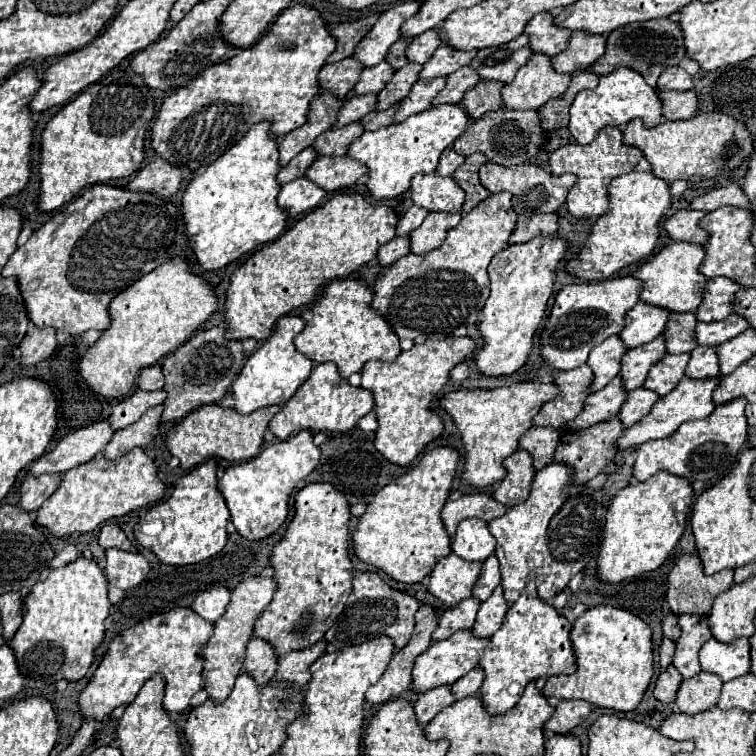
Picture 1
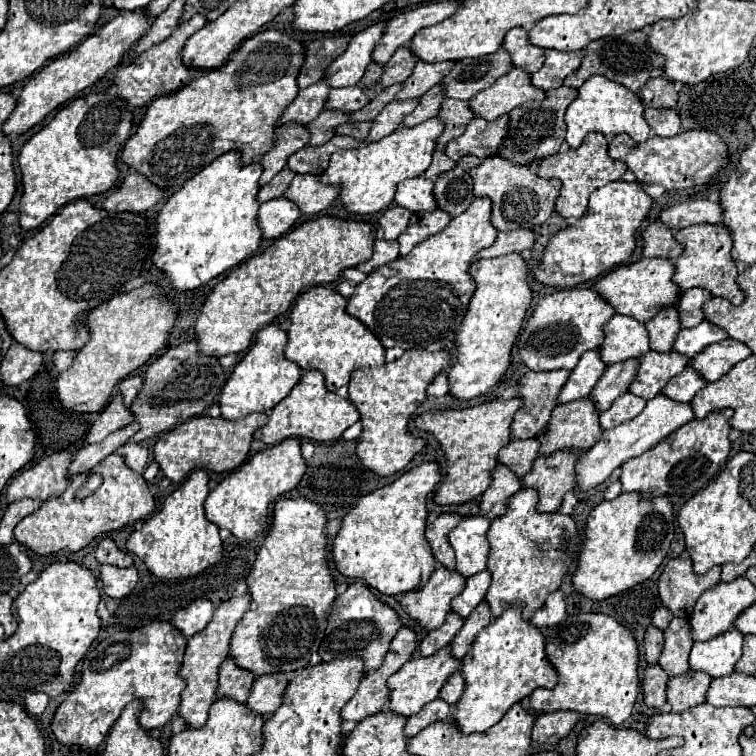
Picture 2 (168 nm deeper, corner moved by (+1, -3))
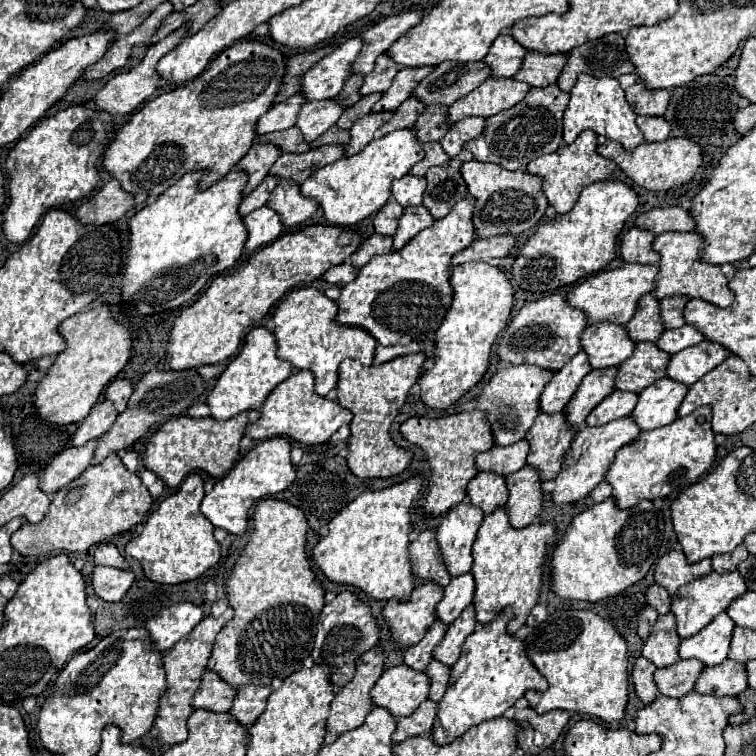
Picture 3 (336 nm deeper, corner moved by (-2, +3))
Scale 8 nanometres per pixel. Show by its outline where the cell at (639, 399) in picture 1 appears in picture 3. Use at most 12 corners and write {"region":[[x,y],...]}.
{"region":[[613,390],[585,424],[601,426],[629,416],[637,394]]}

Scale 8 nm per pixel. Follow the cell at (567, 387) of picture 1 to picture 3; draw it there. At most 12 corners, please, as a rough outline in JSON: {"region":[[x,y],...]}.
{"region":[[497,370],[477,394],[495,446],[525,438],[553,372]]}

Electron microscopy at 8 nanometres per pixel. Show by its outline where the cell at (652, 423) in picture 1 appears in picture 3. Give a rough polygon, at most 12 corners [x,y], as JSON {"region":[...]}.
{"region":[[629,416],[579,428],[551,492],[555,504],[583,500],[615,452],[635,440]]}

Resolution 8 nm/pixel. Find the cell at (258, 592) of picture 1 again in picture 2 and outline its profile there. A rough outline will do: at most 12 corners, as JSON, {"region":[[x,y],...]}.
{"region":[[250,594],[216,608],[188,638],[178,714],[200,728],[216,700],[218,670]]}

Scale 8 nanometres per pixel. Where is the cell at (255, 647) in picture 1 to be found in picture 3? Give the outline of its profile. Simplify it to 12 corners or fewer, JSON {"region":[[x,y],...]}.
{"region":[[205,670],[193,708],[227,712],[235,688]]}

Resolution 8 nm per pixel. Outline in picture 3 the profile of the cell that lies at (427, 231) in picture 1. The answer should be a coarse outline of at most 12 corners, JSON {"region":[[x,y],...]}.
{"region":[[425,206],[403,208],[393,248],[433,224]]}

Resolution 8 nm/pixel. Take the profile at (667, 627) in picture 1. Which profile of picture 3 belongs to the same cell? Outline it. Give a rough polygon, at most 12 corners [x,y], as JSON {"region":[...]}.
{"region":[[659,584],[647,588],[647,604],[669,612],[669,594]]}

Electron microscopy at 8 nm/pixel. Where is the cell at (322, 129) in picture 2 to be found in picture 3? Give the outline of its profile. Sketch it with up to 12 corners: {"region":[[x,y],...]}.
{"region":[[293,126],[255,142],[271,142],[281,152],[309,150],[301,132]]}

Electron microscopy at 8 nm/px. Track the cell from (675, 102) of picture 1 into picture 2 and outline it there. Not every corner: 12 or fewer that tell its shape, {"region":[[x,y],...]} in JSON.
{"region":[[646,108],[646,120],[658,136],[682,132],[676,108]]}

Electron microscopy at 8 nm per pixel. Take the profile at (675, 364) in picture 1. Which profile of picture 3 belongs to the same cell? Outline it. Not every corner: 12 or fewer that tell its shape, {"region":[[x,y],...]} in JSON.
{"region":[[637,342],[615,388],[635,394],[665,376],[671,356]]}

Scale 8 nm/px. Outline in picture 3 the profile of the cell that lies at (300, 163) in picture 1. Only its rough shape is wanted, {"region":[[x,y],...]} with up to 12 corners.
{"region":[[267,176],[239,206],[239,214],[265,206],[279,178]]}

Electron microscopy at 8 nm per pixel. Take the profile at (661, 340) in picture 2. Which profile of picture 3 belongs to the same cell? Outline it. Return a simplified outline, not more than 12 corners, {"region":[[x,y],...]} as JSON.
{"region":[[641,296],[625,330],[633,342],[657,342],[665,328],[659,302]]}

